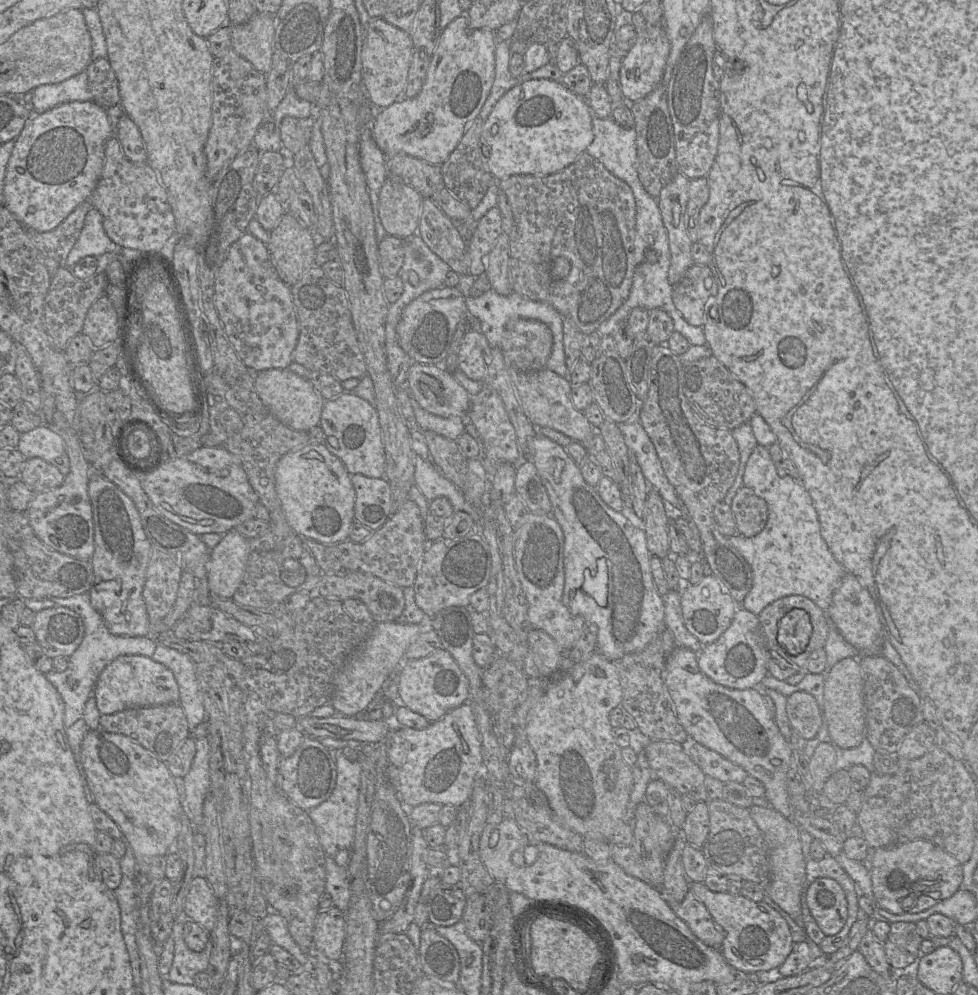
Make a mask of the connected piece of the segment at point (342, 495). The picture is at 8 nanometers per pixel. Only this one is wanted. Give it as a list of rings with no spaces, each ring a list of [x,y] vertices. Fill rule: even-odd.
[[[308,443],[279,460],[275,490],[285,517],[297,535],[322,544],[336,544],[349,539],[349,531],[355,521],[355,489],[350,477],[343,462],[329,452],[325,443]]]

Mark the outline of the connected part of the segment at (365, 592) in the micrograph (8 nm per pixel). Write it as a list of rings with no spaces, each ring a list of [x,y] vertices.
[[[360,571],[341,575],[323,574],[314,592],[309,592],[312,597],[327,597],[346,600],[348,598],[361,600],[370,611],[375,623],[393,622],[400,617],[405,608],[403,588],[392,585],[369,573]]]

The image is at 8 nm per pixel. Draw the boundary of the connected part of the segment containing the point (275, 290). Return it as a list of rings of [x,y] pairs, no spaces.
[[[248,232],[231,245],[218,270],[215,305],[229,342],[250,370],[286,369],[293,362],[299,329],[291,286],[278,276],[267,245]]]

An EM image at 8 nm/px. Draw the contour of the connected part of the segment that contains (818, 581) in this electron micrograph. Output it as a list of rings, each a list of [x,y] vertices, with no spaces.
[[[759,444],[747,461],[743,485],[766,501],[768,519],[764,529],[753,537],[728,537],[748,562],[753,574],[751,590],[740,607],[758,616],[777,599],[801,595],[812,600],[827,616],[833,594],[848,572],[834,558],[821,534],[810,494],[800,479],[779,476],[768,447]]]

